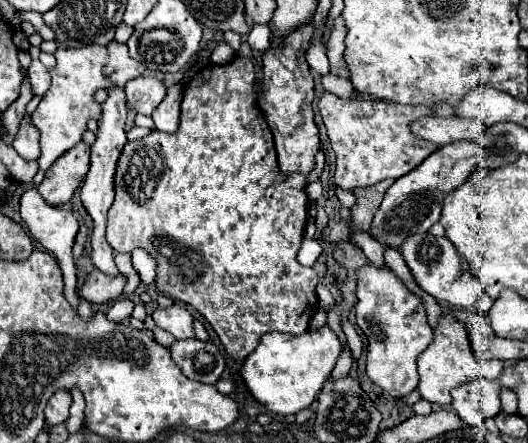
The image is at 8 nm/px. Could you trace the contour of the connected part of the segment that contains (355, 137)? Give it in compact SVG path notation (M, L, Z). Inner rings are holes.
M326 92L318 102L318 112L324 118L332 150L336 152L334 182L338 188L348 192L354 188L374 186L386 178L402 178L438 148L428 140L416 138L408 130L408 124L414 122L416 116L432 114L432 110L426 106L402 106L384 100L364 102L352 98L336 98L334 94Z

